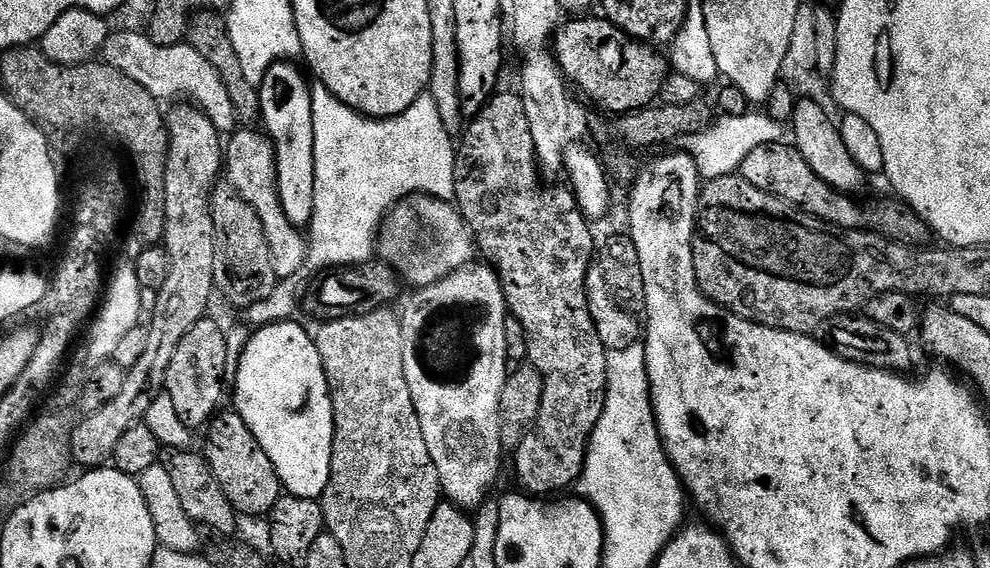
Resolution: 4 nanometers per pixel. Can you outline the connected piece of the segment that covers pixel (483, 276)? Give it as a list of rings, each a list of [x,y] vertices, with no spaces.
[[[476,262],[411,294],[400,316],[406,386],[410,386],[410,398],[414,398],[426,450],[430,450],[430,458],[438,470],[441,493],[456,507],[473,510],[487,498],[492,483],[500,476],[500,459],[506,456],[500,434],[502,386],[510,371],[506,354],[504,288],[495,268]]]

